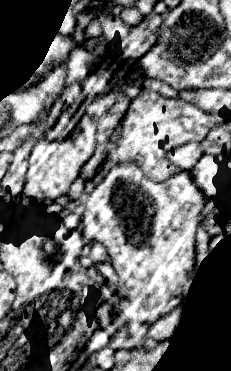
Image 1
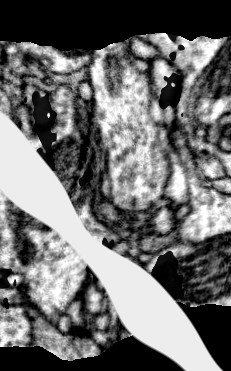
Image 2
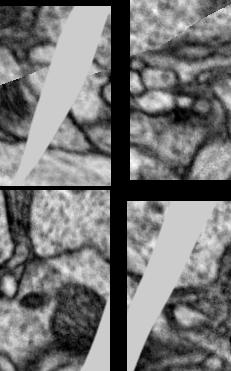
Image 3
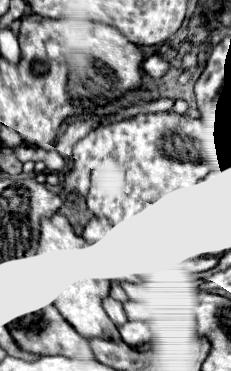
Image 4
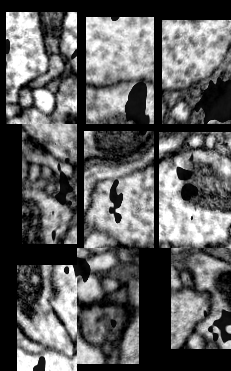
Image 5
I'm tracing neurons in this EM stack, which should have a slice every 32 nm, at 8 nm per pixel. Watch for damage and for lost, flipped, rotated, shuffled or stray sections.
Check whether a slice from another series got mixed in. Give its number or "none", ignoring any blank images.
1

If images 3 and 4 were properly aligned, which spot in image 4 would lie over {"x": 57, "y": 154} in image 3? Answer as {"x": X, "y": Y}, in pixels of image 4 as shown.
{"x": 58, "y": 364}

